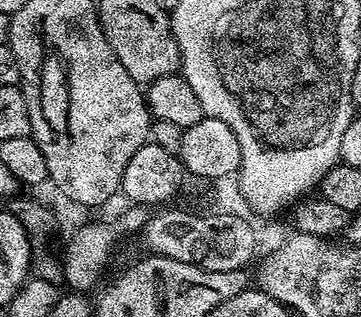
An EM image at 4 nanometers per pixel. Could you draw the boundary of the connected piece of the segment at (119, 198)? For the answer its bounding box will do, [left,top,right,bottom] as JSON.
[62,191,154,293]

